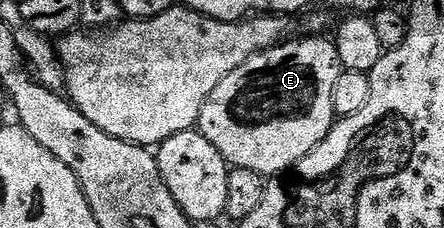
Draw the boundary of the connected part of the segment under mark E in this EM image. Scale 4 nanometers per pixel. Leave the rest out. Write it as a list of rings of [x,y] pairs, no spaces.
[[[332,38],[289,42],[282,42],[270,51],[260,51],[251,57],[251,61],[239,65],[235,73],[227,73],[203,105],[197,127],[201,135],[223,153],[230,168],[251,169],[266,177],[280,176],[307,157],[307,153],[321,144],[333,127],[333,90],[343,70],[336,42]]]

